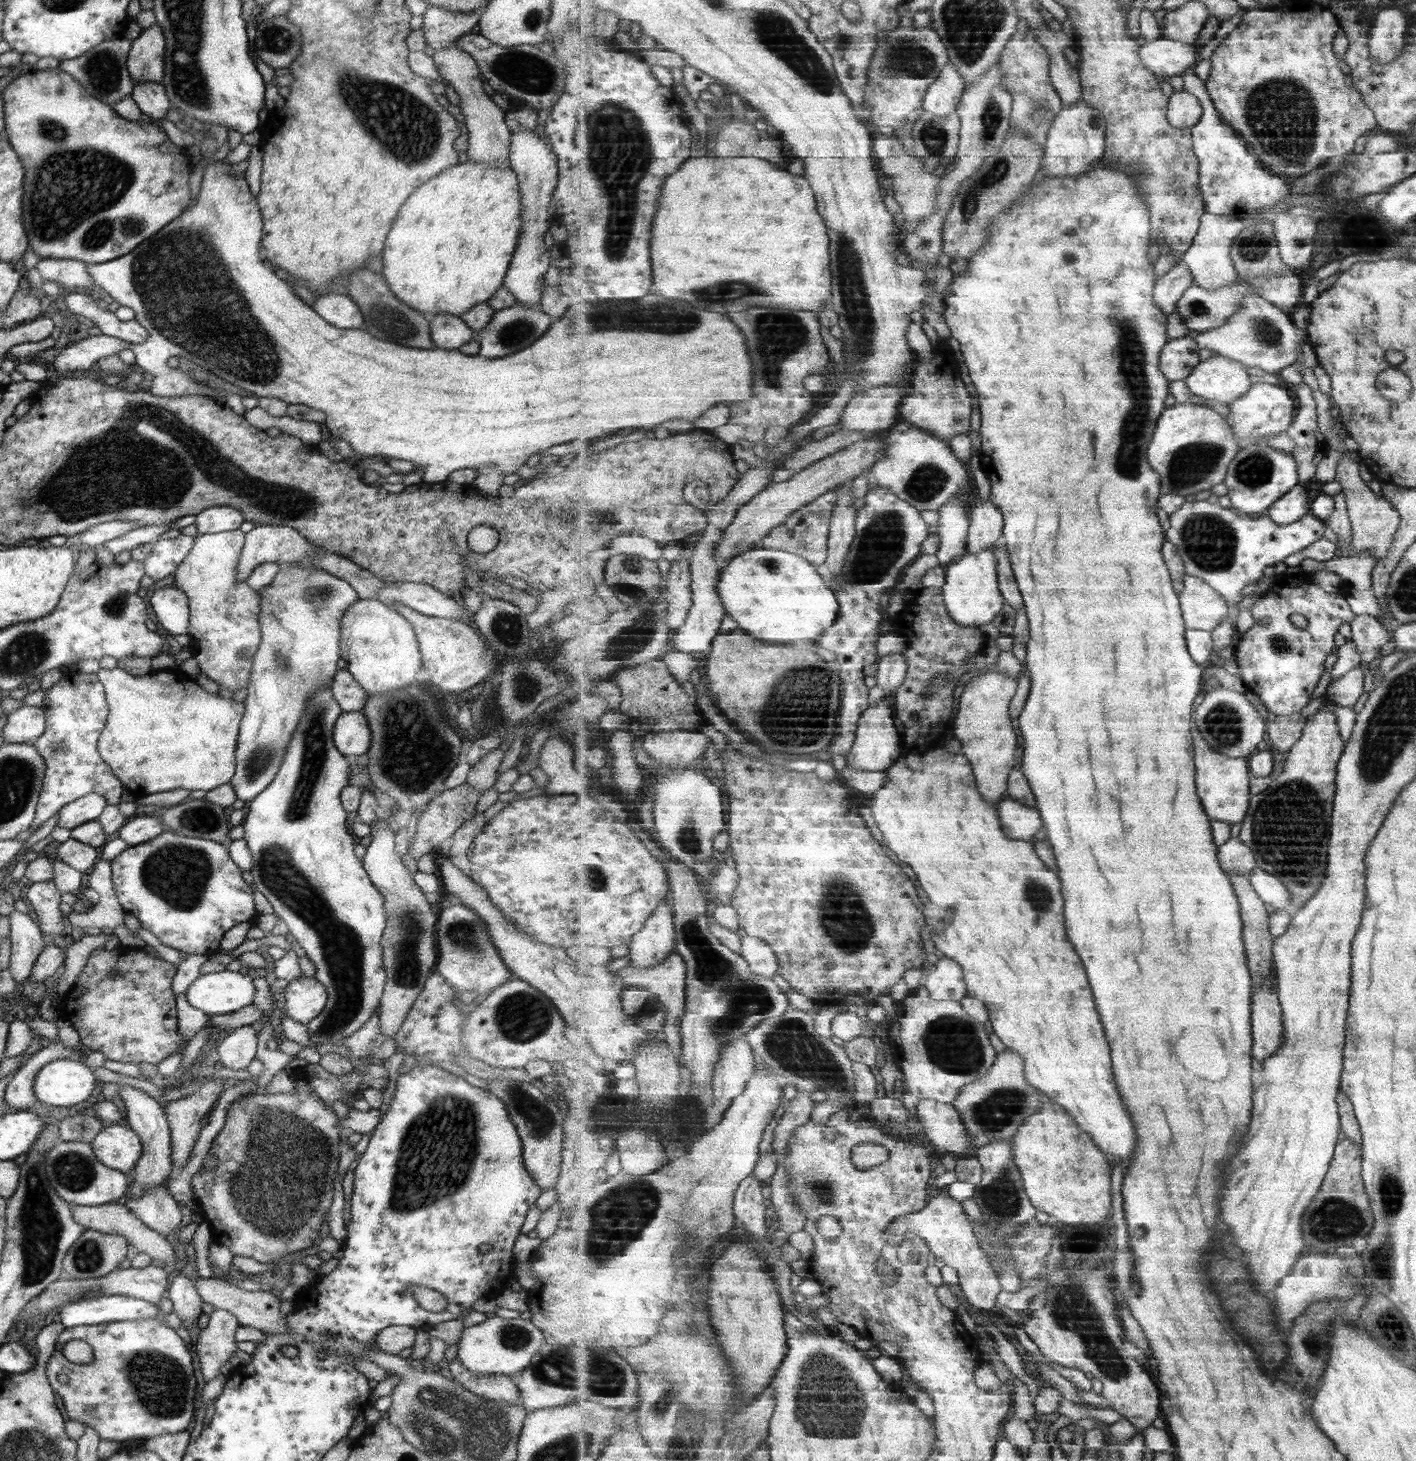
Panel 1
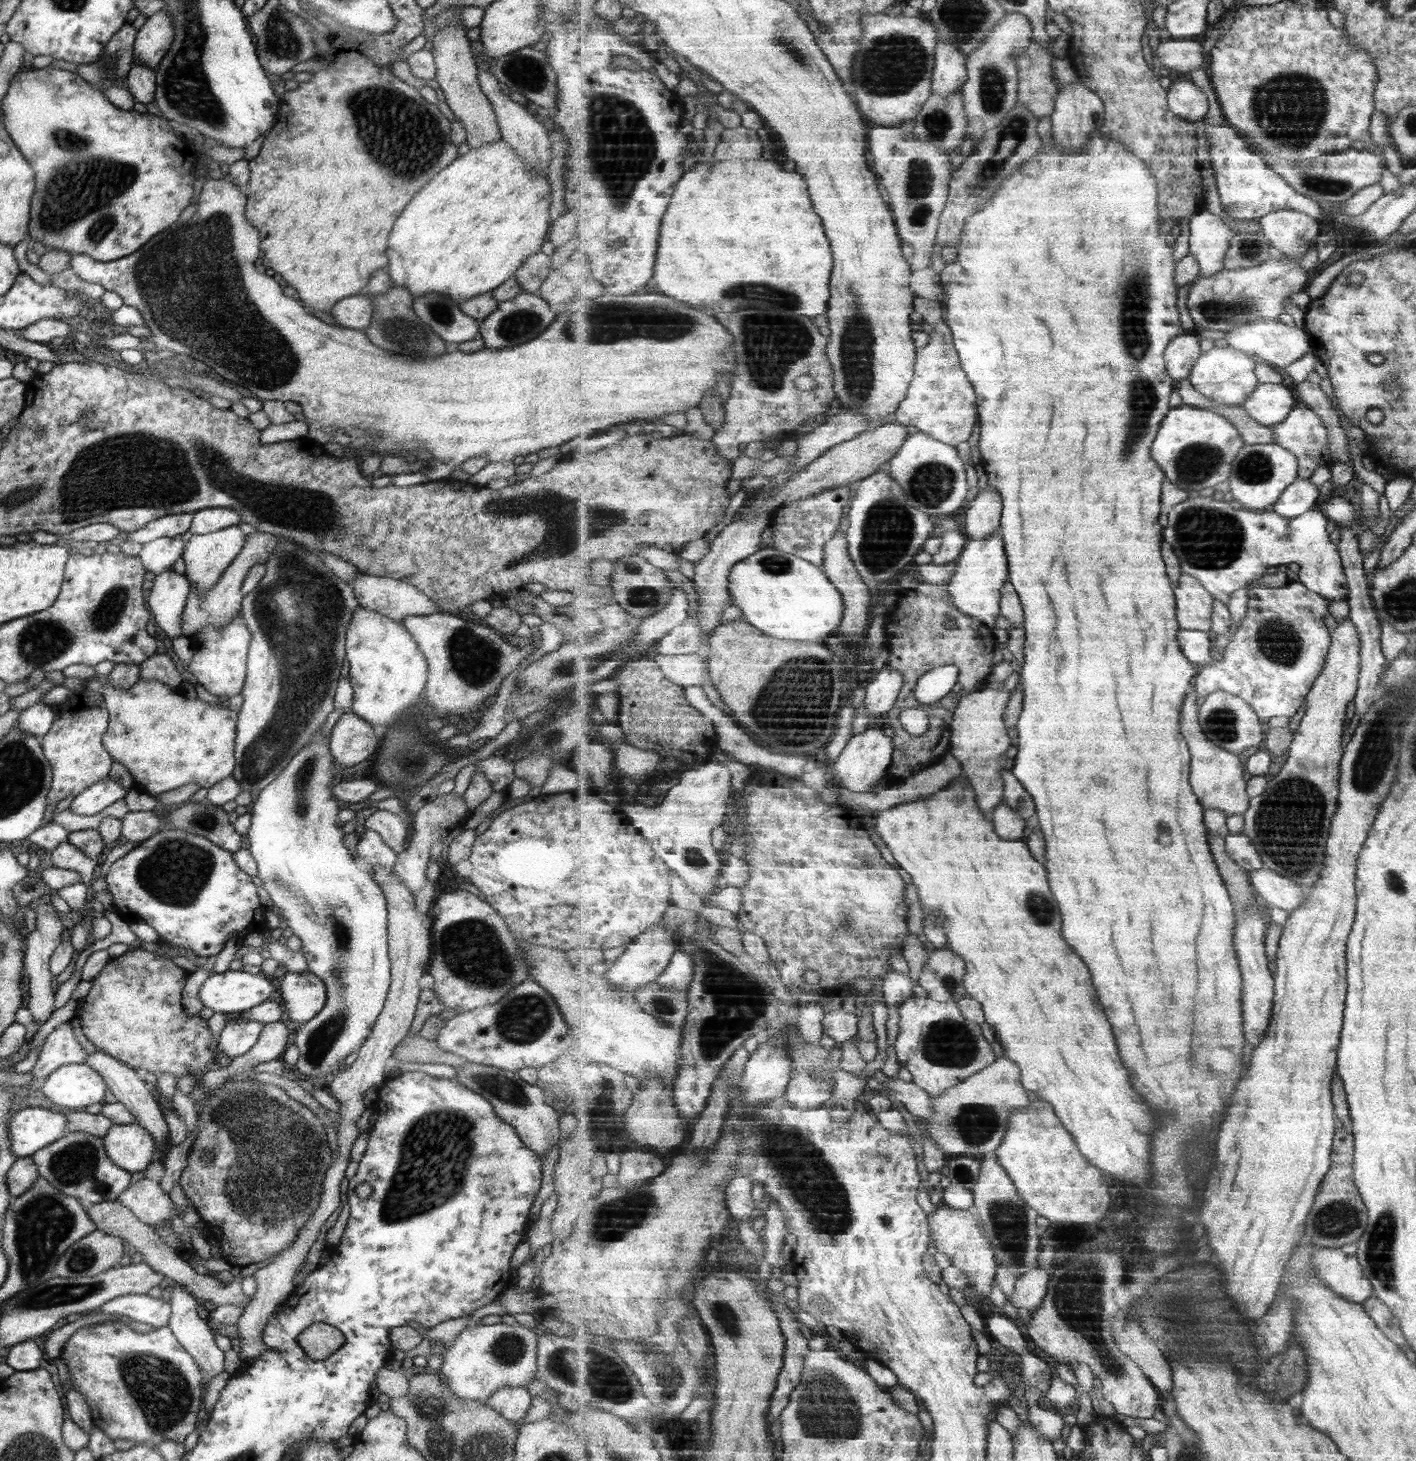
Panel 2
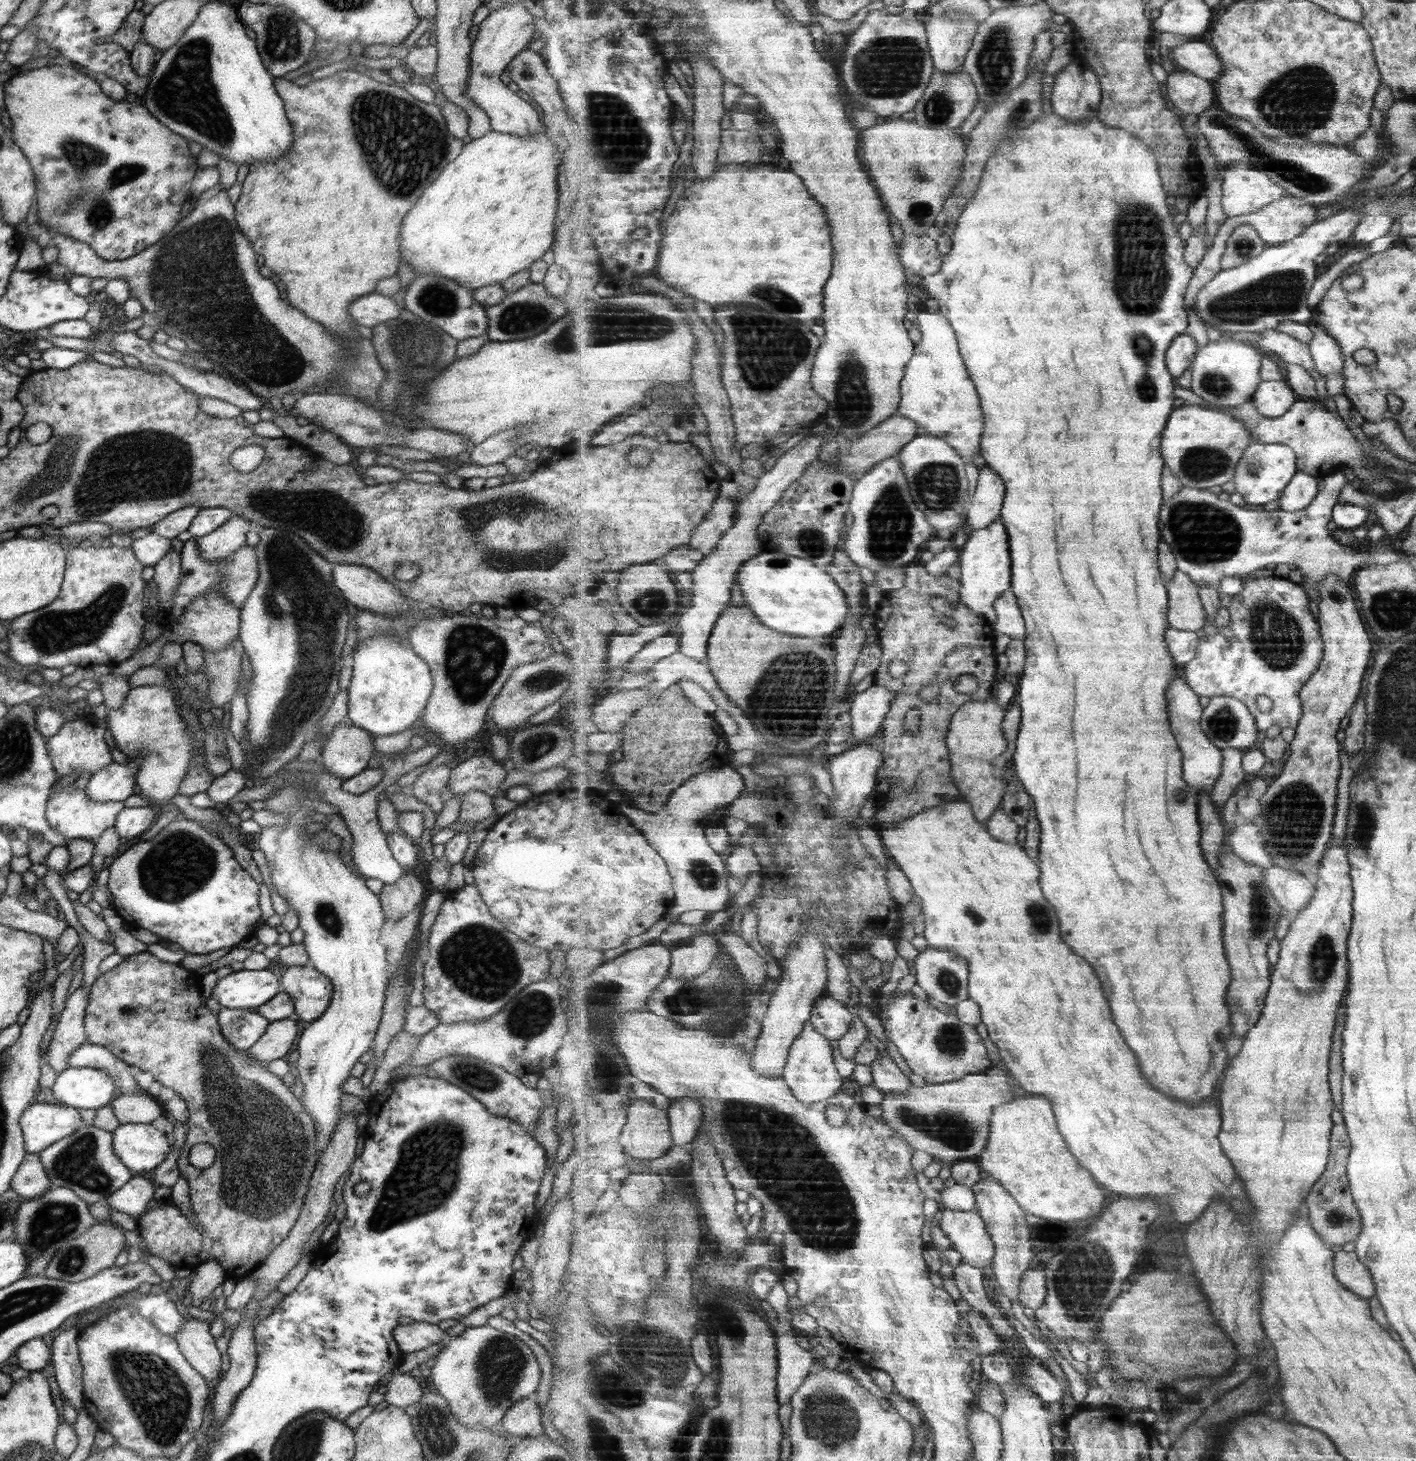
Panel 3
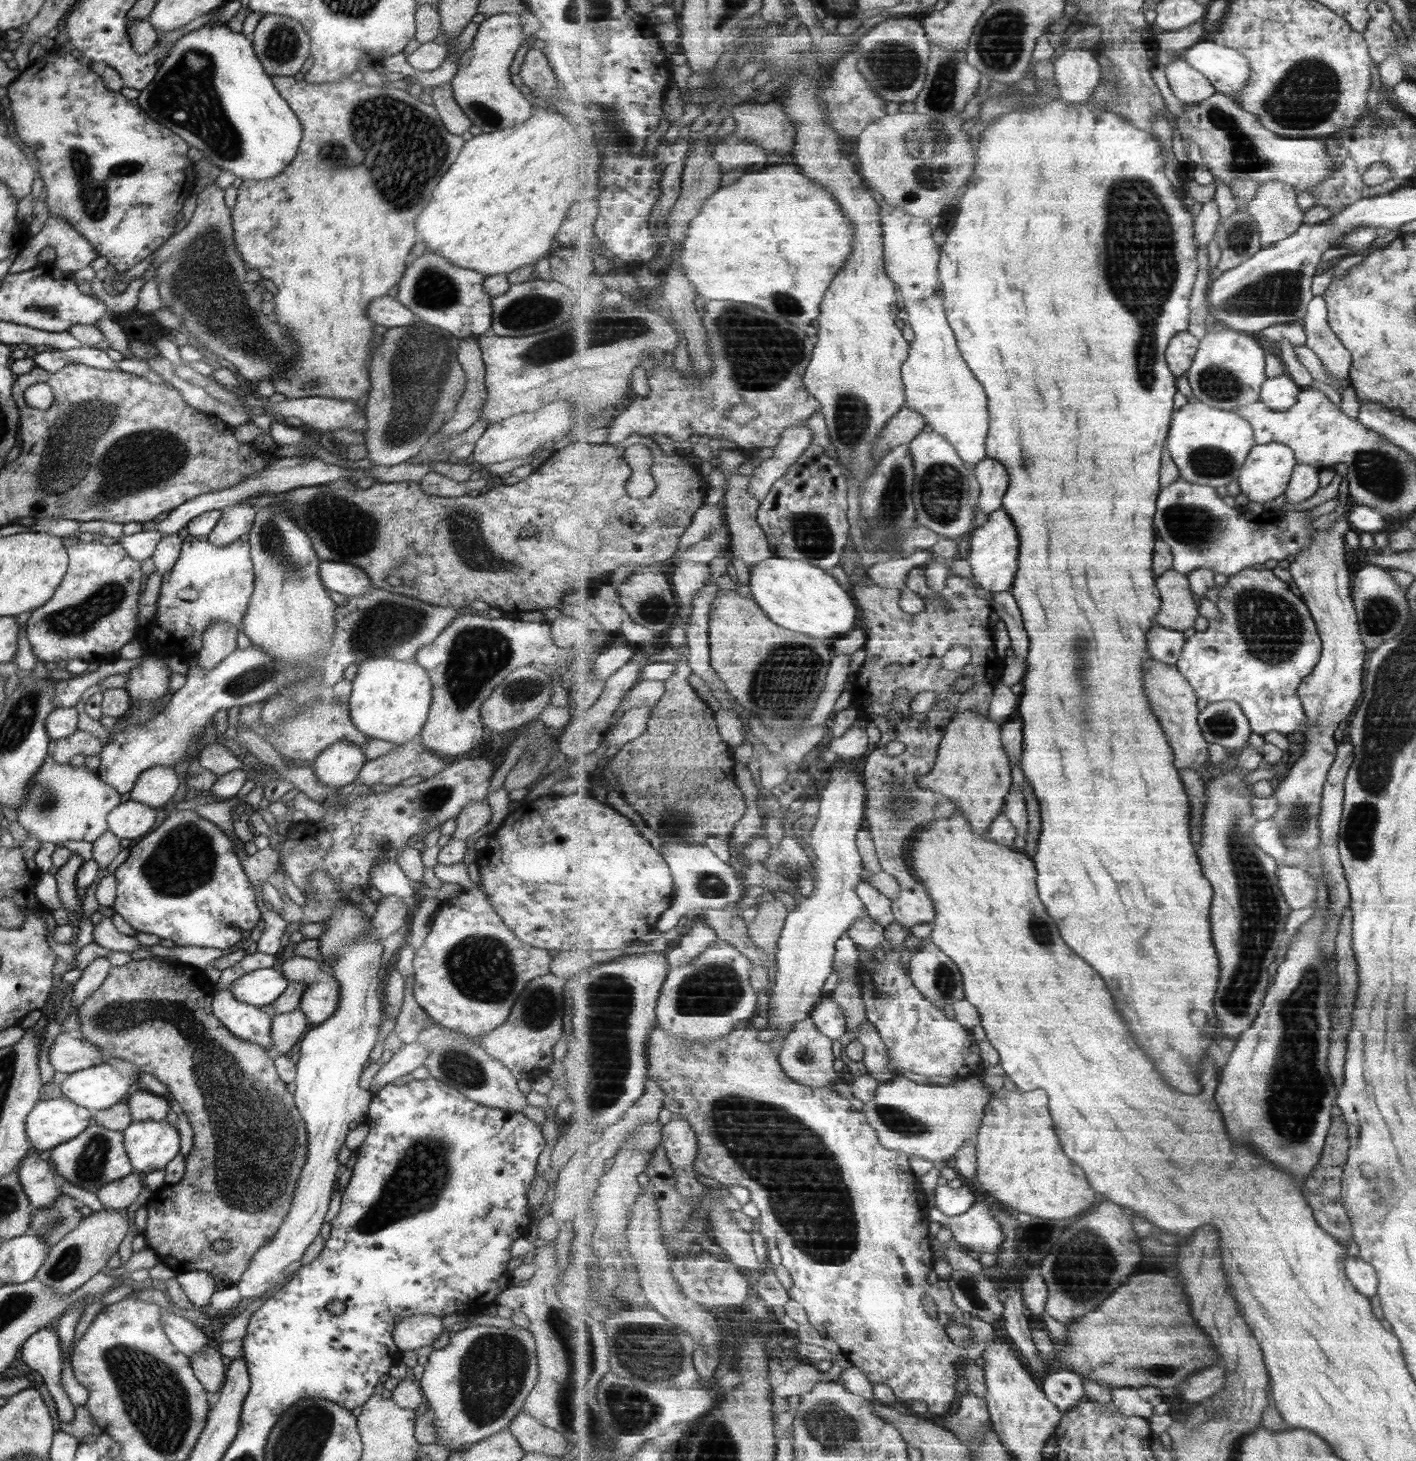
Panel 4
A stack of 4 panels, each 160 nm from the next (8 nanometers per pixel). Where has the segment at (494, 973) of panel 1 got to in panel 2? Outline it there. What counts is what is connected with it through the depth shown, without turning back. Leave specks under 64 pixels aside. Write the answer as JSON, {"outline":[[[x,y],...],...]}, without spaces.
{"outline":[[[459,889],[439,894],[434,904],[439,908],[439,914],[431,926],[432,943],[427,967],[427,973],[434,980],[431,989],[435,995],[434,1000],[439,999],[447,1008],[458,1008],[461,1013],[470,1011],[493,1004],[529,976],[527,965],[521,957],[520,941],[515,940],[503,920],[480,896]]]}

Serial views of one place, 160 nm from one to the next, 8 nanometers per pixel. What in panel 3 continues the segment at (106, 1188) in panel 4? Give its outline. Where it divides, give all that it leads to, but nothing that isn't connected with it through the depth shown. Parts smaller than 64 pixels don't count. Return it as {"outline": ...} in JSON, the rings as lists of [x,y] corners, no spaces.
{"outline":[[[132,1177],[102,1202],[110,1209],[123,1212],[136,1220],[148,1211],[147,1204],[151,1202],[154,1190],[155,1185],[152,1181],[141,1177]]]}

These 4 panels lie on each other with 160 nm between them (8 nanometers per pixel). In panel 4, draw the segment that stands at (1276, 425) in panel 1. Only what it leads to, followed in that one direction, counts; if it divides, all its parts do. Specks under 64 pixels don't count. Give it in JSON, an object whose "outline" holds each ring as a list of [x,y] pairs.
{"outline":[[[1288,374],[1268,378],[1262,386],[1261,400],[1271,410],[1286,412],[1298,403],[1302,389]]]}

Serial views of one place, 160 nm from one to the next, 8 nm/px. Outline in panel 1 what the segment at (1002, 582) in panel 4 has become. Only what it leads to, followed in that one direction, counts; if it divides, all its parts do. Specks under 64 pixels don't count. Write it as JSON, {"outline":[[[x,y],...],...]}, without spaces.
{"outline":[[[995,549],[968,553],[946,568],[946,583],[942,587],[950,615],[963,626],[989,624],[1003,610],[1006,600],[998,581],[998,558]]]}

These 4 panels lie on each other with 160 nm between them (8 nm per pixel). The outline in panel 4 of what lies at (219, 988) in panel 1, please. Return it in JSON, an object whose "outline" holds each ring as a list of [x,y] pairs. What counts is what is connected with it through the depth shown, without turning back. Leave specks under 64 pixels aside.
{"outline":[[[259,968],[243,974],[228,986],[231,996],[243,1004],[267,1009],[285,990],[289,980],[272,968]]]}

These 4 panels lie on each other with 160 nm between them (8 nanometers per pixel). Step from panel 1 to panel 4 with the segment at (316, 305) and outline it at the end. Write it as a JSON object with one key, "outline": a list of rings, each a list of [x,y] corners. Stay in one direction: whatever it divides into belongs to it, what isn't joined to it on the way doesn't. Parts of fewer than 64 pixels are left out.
{"outline":[[[383,295],[371,300],[366,306],[366,317],[375,325],[393,328],[405,326],[414,319],[414,314],[407,310],[397,299]]]}

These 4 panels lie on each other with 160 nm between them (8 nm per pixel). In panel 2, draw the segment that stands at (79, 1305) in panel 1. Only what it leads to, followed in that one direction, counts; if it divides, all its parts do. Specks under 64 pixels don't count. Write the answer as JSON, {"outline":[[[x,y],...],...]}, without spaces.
{"outline":[[[123,1295],[85,1313],[123,1316],[133,1326],[151,1329],[153,1326],[162,1327],[168,1324],[170,1304],[146,1295]]]}

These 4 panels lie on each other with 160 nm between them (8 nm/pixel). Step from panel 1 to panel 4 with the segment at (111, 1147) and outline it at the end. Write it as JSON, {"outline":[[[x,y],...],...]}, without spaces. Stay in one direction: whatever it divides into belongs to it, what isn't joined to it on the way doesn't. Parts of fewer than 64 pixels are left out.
{"outline":[[[166,1120],[133,1121],[122,1132],[131,1169],[147,1174],[162,1170],[179,1150],[179,1134]]]}

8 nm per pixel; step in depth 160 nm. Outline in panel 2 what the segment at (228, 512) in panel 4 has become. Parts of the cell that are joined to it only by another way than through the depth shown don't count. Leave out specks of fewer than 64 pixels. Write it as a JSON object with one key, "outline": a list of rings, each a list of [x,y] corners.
{"outline":[[[237,525],[209,534],[191,535],[185,542],[181,554],[185,563],[183,575],[188,580],[190,588],[194,588],[196,592],[205,592],[211,588],[243,548],[245,537]]]}

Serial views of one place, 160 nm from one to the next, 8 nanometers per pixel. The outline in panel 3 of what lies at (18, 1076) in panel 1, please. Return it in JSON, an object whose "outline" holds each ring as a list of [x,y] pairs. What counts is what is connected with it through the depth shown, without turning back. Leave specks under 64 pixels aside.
{"outline":[[[83,981],[71,993],[58,1016],[51,1041],[46,1048],[46,1063],[56,1074],[68,1067],[67,1057],[80,1044],[85,1043],[83,1017],[87,1006],[87,993],[83,993]]]}

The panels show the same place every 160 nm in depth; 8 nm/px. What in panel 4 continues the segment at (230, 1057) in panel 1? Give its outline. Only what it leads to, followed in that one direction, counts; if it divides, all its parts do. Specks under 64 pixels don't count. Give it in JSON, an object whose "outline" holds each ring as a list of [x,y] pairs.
{"outline":[[[228,988],[218,989],[213,994],[211,1006],[212,1015],[235,1039],[271,1050],[273,1014],[270,1011],[235,1000]]]}

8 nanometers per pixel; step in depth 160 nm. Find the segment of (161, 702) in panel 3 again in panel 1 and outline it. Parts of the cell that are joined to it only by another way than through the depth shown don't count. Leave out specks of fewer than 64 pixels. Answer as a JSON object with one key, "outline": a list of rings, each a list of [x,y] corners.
{"outline":[[[114,667],[99,669],[96,675],[108,704],[106,723],[96,742],[96,749],[113,776],[131,794],[142,796],[177,788],[207,792],[230,782],[235,768],[236,738],[244,711],[242,702],[205,692],[195,680],[175,668],[131,676]]]}

